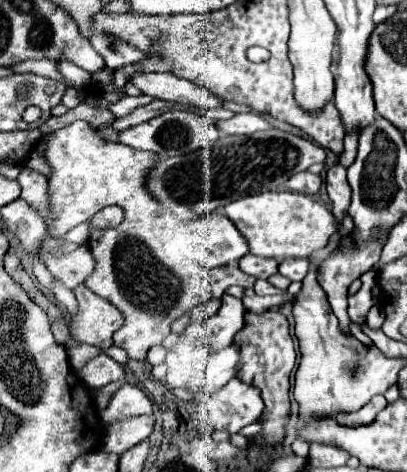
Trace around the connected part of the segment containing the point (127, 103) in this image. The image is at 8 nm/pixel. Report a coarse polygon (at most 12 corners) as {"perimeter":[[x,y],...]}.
{"perimeter":[[144,94],[124,95],[110,106],[115,117],[126,116],[155,98]]}

